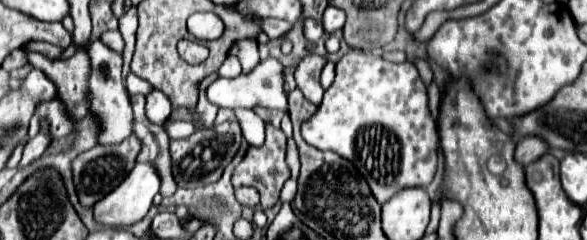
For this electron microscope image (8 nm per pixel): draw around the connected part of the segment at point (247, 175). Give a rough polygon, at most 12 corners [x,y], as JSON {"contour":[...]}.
{"contour":[[265,122],[263,146],[249,144],[233,186],[257,188],[261,208],[291,176],[283,130]]}

